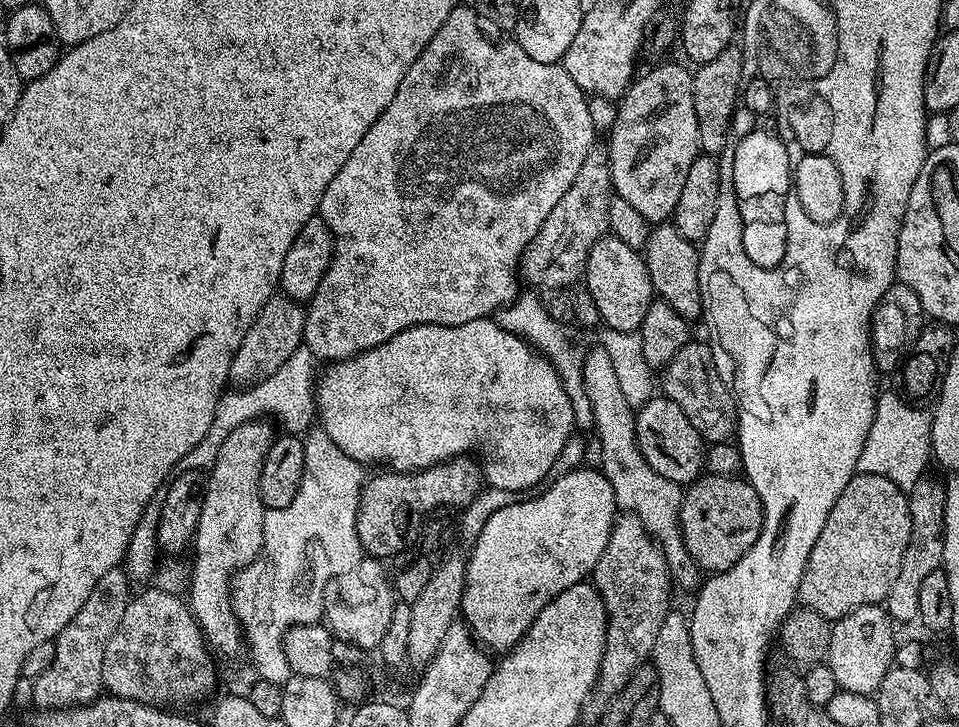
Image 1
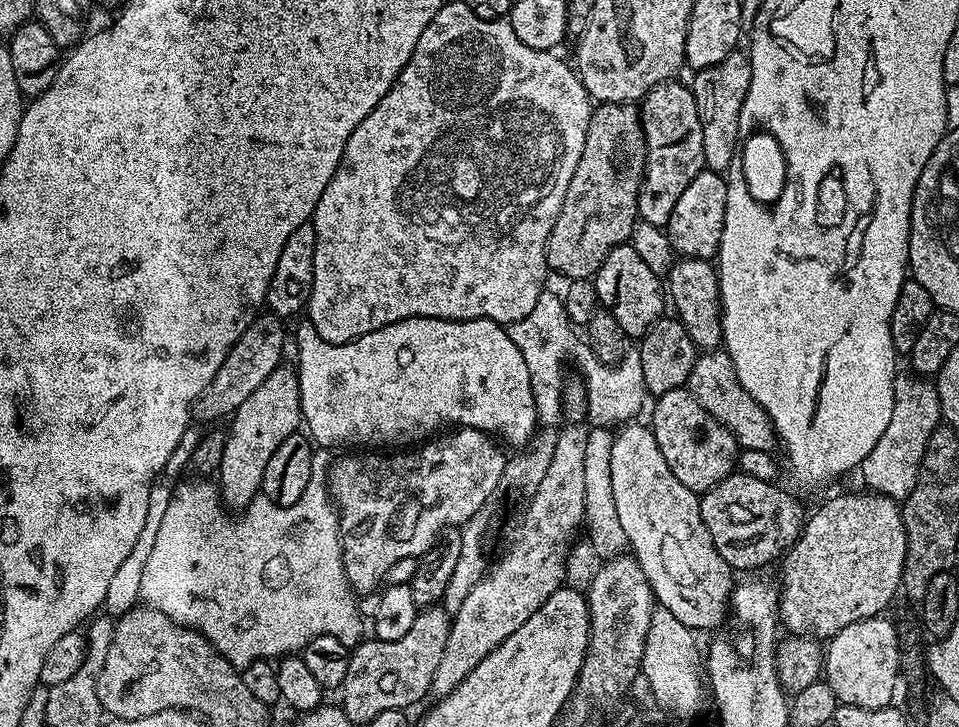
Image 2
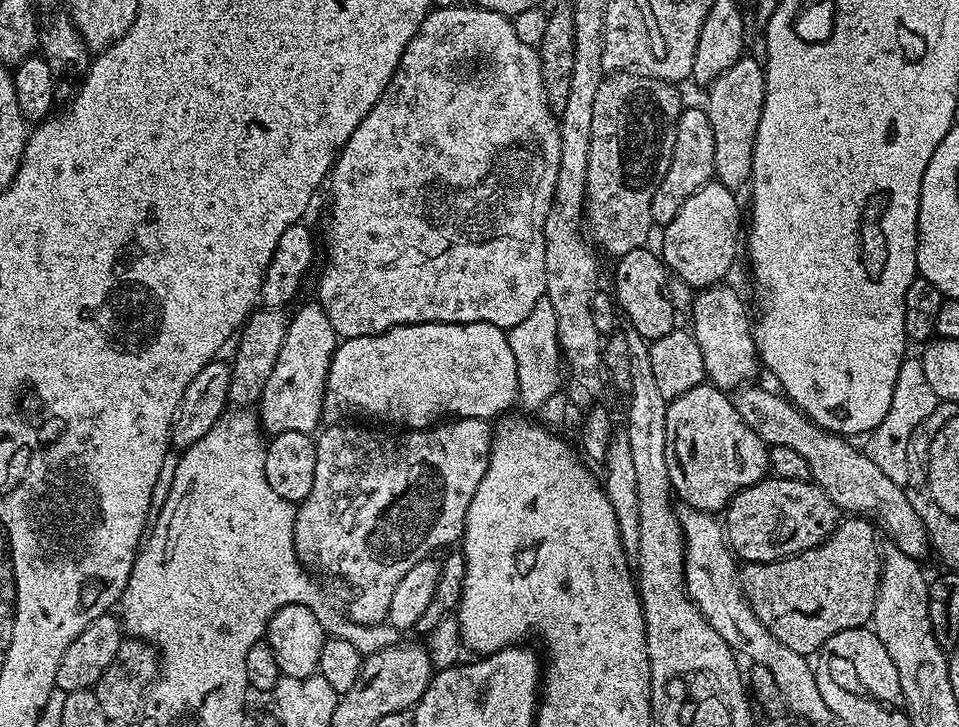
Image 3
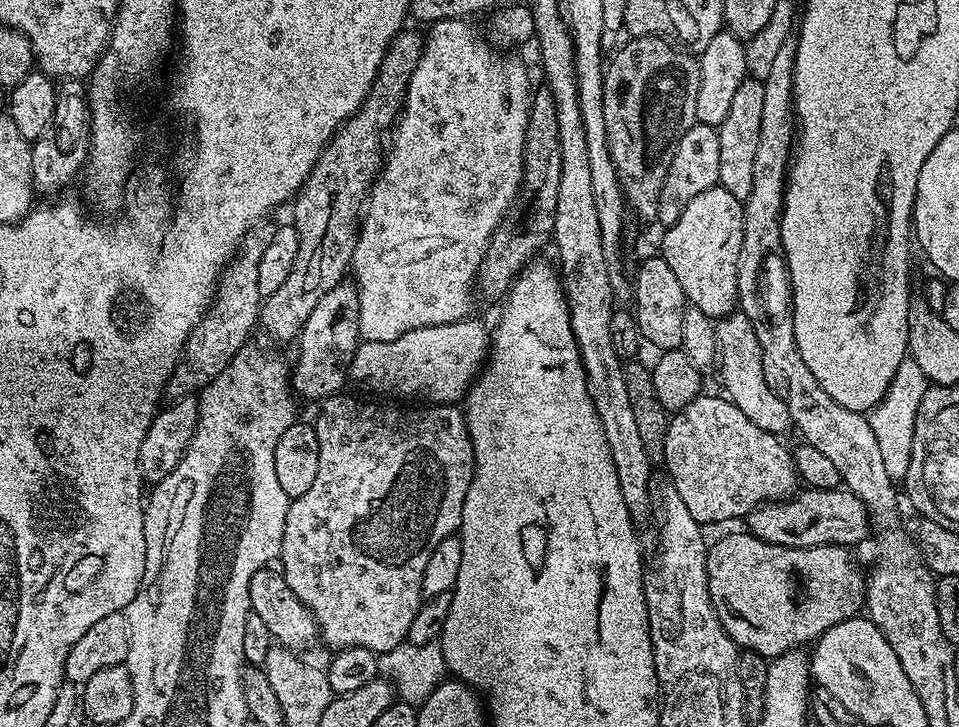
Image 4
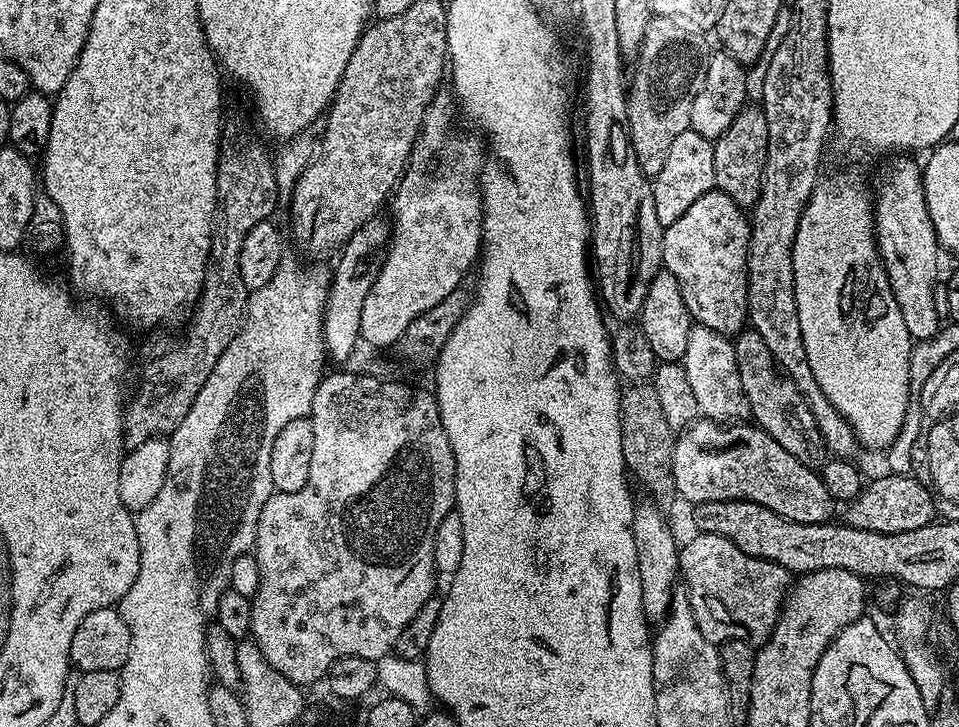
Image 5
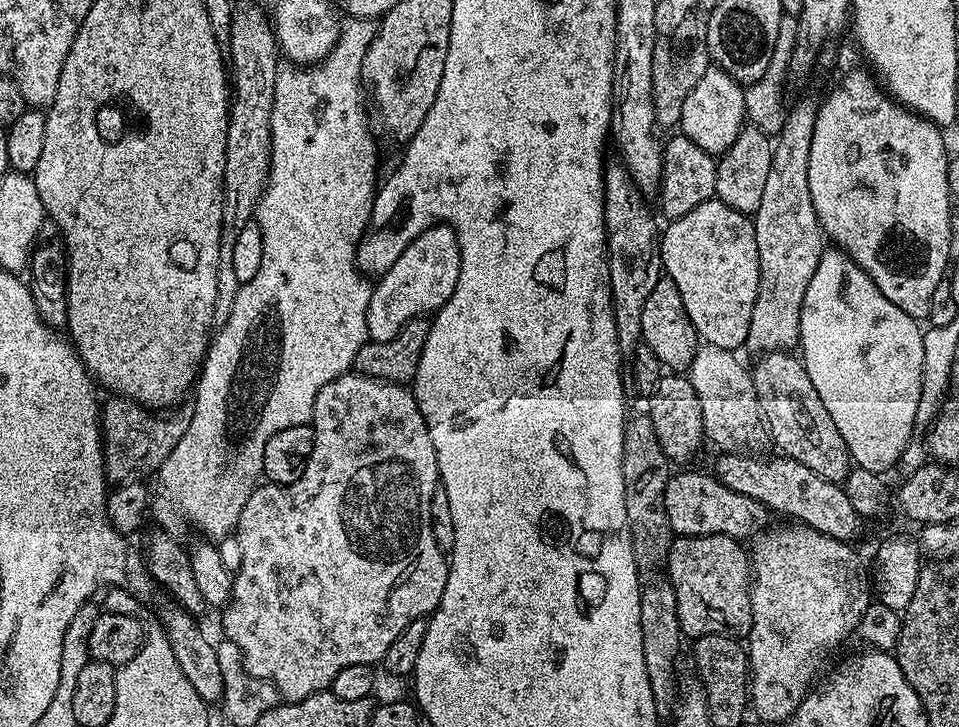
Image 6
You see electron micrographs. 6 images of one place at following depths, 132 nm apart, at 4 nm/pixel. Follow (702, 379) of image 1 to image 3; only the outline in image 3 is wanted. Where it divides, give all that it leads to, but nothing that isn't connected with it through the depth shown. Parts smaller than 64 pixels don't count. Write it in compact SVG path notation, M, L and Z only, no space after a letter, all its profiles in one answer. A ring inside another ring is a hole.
M741 386L734 392L734 403L742 422L746 422L746 426L750 426L750 430L754 430L754 434L758 434L758 438L762 438L765 444L790 446L790 450L798 450L798 454L802 454L810 466L812 480L841 513L863 514L874 518L881 529L884 527L888 531L891 543L900 547L910 558L923 561L924 555L930 552L928 534L921 518L910 506L905 489L886 478L864 450L852 445L855 443L812 423L779 391L767 392L764 388L752 387L756 386Z

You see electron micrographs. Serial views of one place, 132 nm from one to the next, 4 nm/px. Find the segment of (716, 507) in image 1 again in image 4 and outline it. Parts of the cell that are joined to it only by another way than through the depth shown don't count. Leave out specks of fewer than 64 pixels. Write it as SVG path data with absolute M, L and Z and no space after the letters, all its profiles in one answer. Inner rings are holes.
M805 487L786 500L760 505L746 517L747 531L760 540L791 548L817 548L823 544L853 546L870 532L868 507L843 487L818 490Z

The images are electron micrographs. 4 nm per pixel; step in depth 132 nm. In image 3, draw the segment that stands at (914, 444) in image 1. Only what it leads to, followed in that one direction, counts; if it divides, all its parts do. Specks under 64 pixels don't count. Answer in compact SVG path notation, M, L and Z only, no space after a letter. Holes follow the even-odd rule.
M905 359L900 364L898 378L895 379L894 393L891 395L890 410L875 430L867 435L866 441L868 442L864 445L864 451L878 466L878 470L881 470L886 478L890 478L892 482L901 486L904 486L909 478L908 450L912 434L940 403L930 382L922 374L914 376L916 364L914 360L911 360Z

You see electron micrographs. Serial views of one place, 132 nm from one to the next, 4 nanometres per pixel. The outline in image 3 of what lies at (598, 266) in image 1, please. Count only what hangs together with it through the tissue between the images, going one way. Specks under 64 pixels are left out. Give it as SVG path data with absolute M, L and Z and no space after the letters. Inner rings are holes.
M645 246L631 250L625 256L619 257L616 264L616 290L614 289L619 307L624 308L626 323L634 326L638 334L646 342L651 342L670 334L677 327L677 307L671 304L670 290L667 289L670 273L664 267L664 261L659 255L651 252L651 247Z

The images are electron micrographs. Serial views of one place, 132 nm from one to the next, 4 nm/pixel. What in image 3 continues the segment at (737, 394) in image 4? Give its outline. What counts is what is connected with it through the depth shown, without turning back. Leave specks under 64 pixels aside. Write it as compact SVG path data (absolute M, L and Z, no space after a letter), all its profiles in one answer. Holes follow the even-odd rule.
M728 282L712 284L708 288L699 289L690 307L692 337L698 342L698 350L702 350L704 375L717 388L735 390L747 385L756 376L758 357L756 343L752 338L753 321L750 312L744 309L744 300L728 285Z

